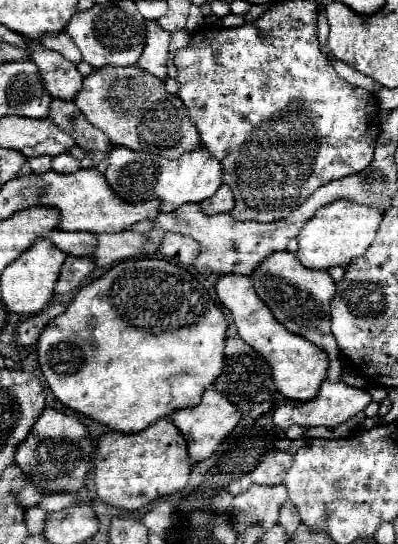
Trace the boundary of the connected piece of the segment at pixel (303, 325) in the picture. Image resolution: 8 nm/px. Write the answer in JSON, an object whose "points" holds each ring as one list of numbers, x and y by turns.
{"points":[[274,253,270,259,264,259,252,275,254,289,260,299,270,307,276,321,280,321,290,333,296,333,328,353,328,379,338,381,342,373,342,359,338,343,330,331,330,301,336,293,336,283,328,271,306,271,292,253]]}

